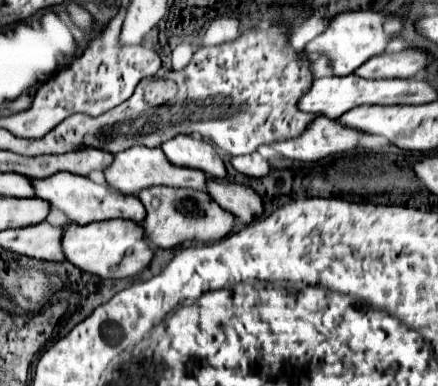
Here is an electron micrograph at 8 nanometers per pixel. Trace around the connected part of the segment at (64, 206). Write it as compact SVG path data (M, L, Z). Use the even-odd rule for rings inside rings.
M56 173L46 179L30 179L34 195L38 199L48 201L52 207L58 207L64 211L64 215L78 223L88 225L92 221L104 221L104 219L130 219L134 223L142 223L142 215L146 215L142 203L134 195L118 195L118 191L108 189L104 185L98 185L90 181L88 177L74 175L74 173Z

